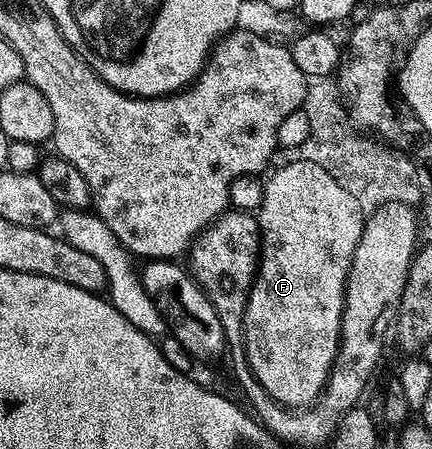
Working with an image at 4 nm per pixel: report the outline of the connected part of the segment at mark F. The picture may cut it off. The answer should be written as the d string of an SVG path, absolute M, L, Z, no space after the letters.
M294 160L286 166L281 166L270 178L264 179L265 191L263 192L263 204L260 210L256 211L255 217L261 229L261 252L257 263L257 276L253 279L253 286L249 290L249 299L245 305L243 315L243 337L245 340L245 358L249 362L249 371L259 380L264 388L282 408L308 408L321 397L321 391L329 382L329 373L333 367L333 361L337 350L341 346L341 321L343 320L343 308L345 307L345 285L349 279L349 269L353 266L355 248L363 236L365 227L366 211L360 204L355 203L351 192L335 180L327 168L323 168L314 162L303 162Z

